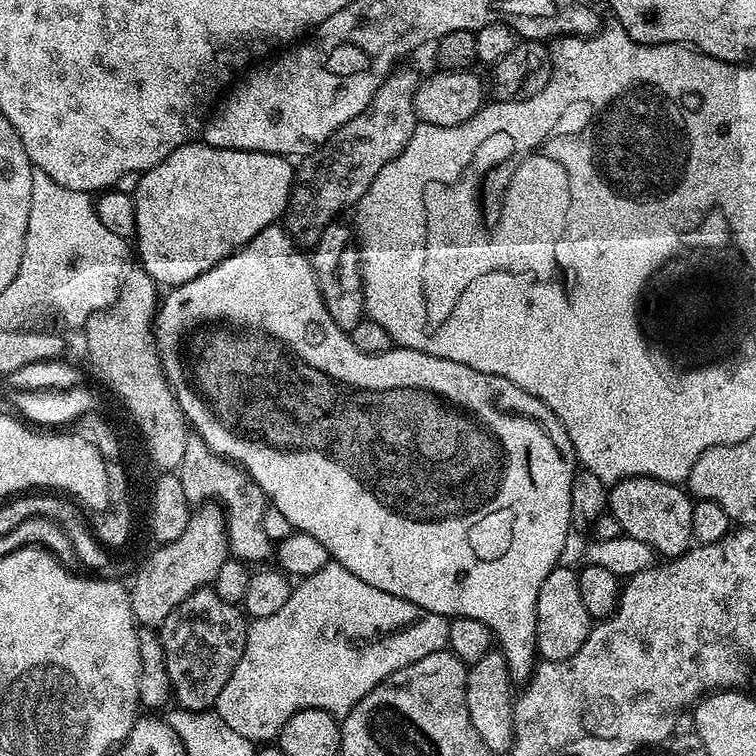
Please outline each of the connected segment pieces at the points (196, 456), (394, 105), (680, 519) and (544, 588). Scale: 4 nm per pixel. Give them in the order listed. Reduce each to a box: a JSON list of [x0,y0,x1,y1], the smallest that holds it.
[[178,434,274,566],[282,67,422,244],[607,476,694,558],[536,566,594,660]]

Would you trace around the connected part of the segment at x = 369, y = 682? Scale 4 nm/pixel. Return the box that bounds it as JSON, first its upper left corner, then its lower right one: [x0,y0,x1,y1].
[214,562,448,742]

